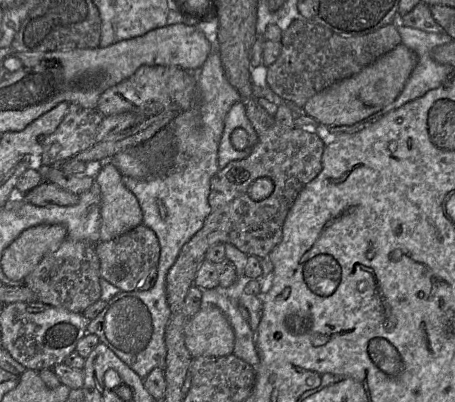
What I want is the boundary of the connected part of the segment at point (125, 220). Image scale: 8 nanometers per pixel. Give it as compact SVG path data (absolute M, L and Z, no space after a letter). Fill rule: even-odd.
M110 162L98 164L98 170L94 177L95 183L101 192L101 226L100 241L110 241L142 224L142 211L136 197L130 192L122 181L122 175Z

